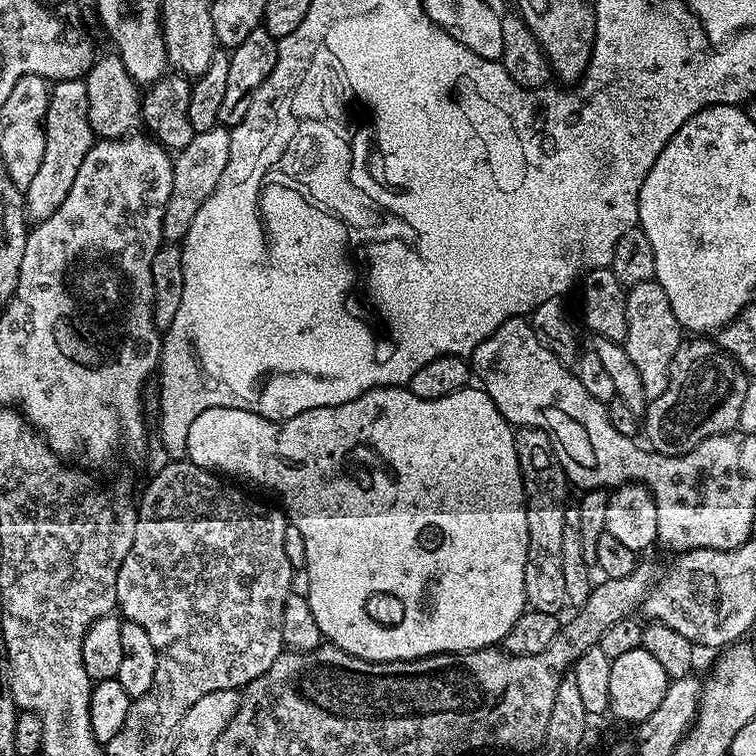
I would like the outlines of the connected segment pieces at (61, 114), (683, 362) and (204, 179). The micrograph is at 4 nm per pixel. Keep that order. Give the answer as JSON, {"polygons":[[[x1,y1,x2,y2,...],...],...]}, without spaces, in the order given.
{"polygons":[[[83,79,57,80,51,85,44,119,44,137,46,150,42,154,42,163,38,165,30,186,24,189,24,205,28,219,32,222,50,218,50,214,54,214,54,210,66,202,66,194,70,194,70,186,74,186,82,158,86,158,94,143,94,133,90,126,90,102]],[[688,338,678,346,674,362,670,366,670,382,658,398,648,401,648,407,642,417,642,432,650,445,651,451,660,452,663,456,681,456,692,452,694,446,706,442,706,438,724,436,740,428,742,406,746,400,750,377,737,364,729,352,724,351,719,343,712,344,708,338]],[[217,126,198,132,185,148,175,153,172,169,174,170,174,186,170,194,168,209,164,215,164,238,168,242,183,241,186,230,190,230,190,222,194,222,194,214,210,198,226,162,230,158,230,131,223,126]]]}

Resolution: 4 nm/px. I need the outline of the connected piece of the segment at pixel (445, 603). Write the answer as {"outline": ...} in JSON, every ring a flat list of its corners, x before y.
{"outline":[[406,386,371,388,350,402,306,410,294,418,282,421,267,420,241,408,207,408,190,425,186,456,194,466,209,470,219,469,225,477,235,478,237,481,249,480,250,483,273,492,280,499,279,507,288,517,289,525,296,528,306,542,306,595,308,605,314,610,314,622,318,622,321,637,336,648,346,650,346,654,366,658,370,662,398,662,417,660,443,652,469,652,490,648,503,641,510,626,514,626,514,622,518,622,518,618,526,610,528,599,524,571,528,531,524,505,524,475,520,472,518,462,516,432,513,425,500,413,498,406,494,406,487,392,479,386,459,388,454,394,446,394,433,400,418,398,418,394,414,394]]}

